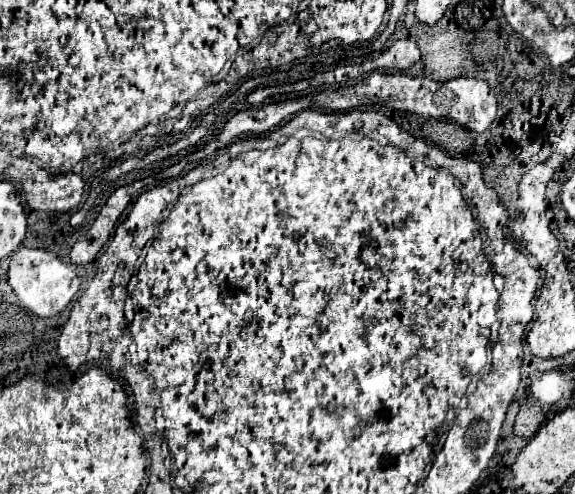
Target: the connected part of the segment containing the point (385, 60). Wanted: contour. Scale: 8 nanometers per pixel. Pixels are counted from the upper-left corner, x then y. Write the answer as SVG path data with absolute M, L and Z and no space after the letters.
M398 40L394 42L386 52L380 54L377 59L377 68L384 70L406 70L414 66L420 60L420 48L414 40Z

